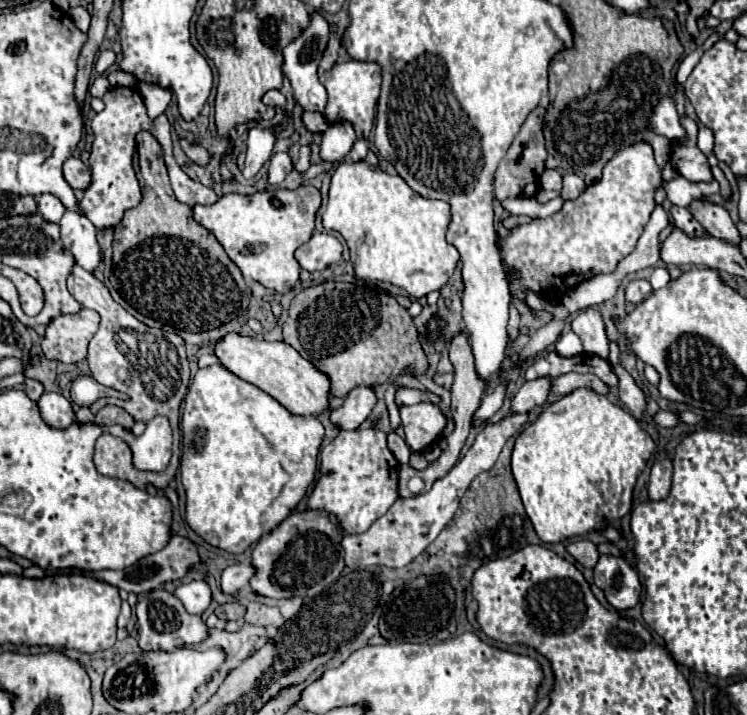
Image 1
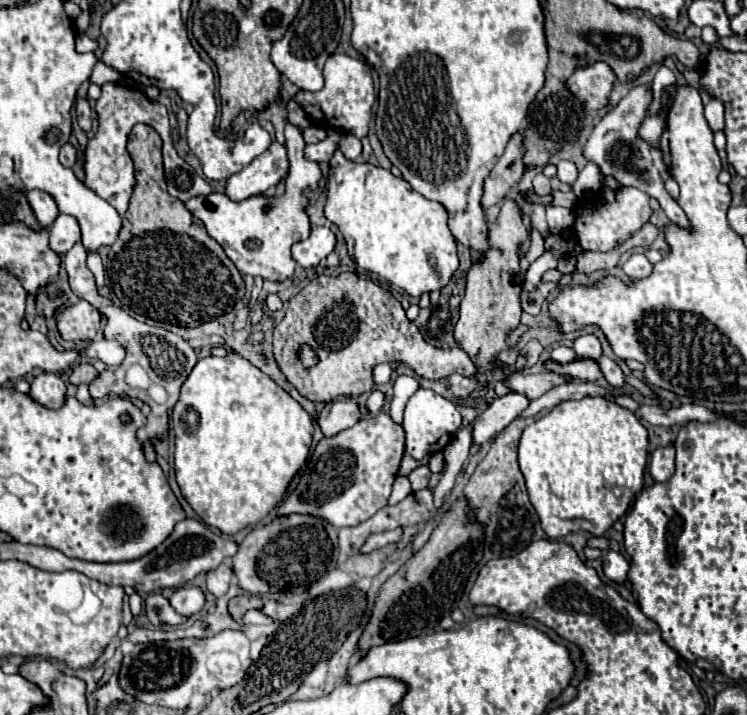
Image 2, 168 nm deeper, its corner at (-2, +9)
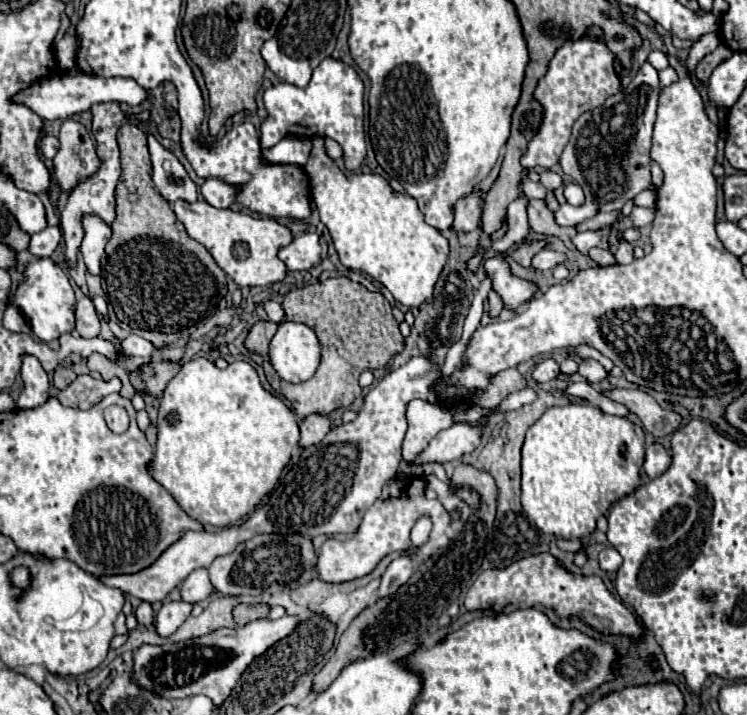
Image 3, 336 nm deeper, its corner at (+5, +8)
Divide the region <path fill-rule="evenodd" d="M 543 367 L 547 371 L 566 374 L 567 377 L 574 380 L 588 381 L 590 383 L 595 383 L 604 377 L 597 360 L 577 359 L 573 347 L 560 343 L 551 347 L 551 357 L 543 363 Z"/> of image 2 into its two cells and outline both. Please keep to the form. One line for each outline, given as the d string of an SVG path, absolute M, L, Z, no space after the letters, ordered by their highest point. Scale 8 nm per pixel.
M557 343L551 347L550 359L557 361L557 363L569 363L570 361L574 361L576 359L575 350L573 347Z
M547 359L543 363L543 367L547 371L553 371L554 373L566 374L574 380L588 381L595 383L599 379L603 379L601 367L598 366L597 360L593 359L575 359L569 363L557 363L553 359Z

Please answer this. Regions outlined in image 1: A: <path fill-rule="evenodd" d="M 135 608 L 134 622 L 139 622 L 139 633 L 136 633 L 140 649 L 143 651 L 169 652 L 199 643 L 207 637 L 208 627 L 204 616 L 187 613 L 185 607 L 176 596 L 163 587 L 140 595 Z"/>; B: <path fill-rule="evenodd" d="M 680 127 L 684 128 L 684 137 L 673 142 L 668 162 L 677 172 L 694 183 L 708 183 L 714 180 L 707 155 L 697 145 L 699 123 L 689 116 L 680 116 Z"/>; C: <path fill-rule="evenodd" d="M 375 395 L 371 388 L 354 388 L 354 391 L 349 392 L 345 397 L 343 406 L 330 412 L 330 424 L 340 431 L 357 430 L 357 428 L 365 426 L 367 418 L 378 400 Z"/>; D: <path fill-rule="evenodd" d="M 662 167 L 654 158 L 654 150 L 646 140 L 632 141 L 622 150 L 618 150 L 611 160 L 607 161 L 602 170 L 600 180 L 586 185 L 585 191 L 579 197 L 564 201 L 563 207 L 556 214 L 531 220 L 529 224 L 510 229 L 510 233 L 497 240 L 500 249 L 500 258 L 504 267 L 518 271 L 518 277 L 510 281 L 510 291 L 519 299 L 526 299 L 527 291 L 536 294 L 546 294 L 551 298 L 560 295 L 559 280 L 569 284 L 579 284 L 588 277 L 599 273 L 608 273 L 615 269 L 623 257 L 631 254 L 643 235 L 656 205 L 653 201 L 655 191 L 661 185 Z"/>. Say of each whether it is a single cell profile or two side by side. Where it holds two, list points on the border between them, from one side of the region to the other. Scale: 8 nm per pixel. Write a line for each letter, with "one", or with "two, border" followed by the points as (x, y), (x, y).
A: one
B: one
C: one
D: one

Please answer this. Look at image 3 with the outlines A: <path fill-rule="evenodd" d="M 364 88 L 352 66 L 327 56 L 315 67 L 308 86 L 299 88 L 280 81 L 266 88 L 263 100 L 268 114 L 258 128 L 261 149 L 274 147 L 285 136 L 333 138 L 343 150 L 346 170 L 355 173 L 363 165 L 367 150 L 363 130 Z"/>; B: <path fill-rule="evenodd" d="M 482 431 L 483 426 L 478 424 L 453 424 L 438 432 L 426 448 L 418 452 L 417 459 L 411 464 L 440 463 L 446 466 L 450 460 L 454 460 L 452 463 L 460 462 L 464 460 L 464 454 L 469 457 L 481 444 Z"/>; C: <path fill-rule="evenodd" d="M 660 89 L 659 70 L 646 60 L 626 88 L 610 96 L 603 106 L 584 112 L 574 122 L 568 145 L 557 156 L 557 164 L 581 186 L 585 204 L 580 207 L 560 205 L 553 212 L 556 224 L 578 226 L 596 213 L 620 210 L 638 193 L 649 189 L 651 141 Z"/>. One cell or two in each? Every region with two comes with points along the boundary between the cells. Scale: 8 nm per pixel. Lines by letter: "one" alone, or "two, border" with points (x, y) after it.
A: one
B: one
C: one

